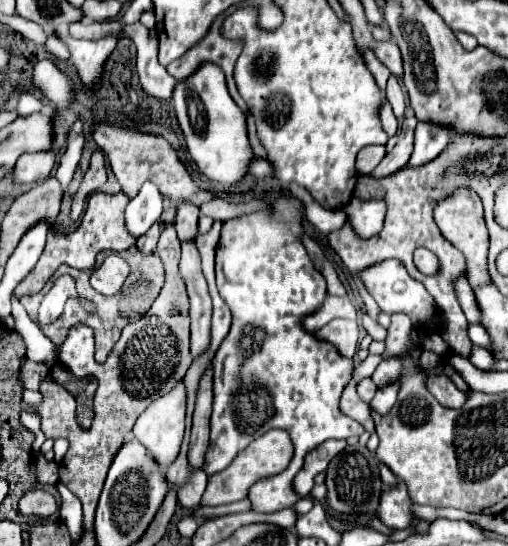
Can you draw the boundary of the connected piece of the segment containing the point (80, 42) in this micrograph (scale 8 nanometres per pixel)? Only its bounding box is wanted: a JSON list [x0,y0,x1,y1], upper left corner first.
[53,31,117,88]

